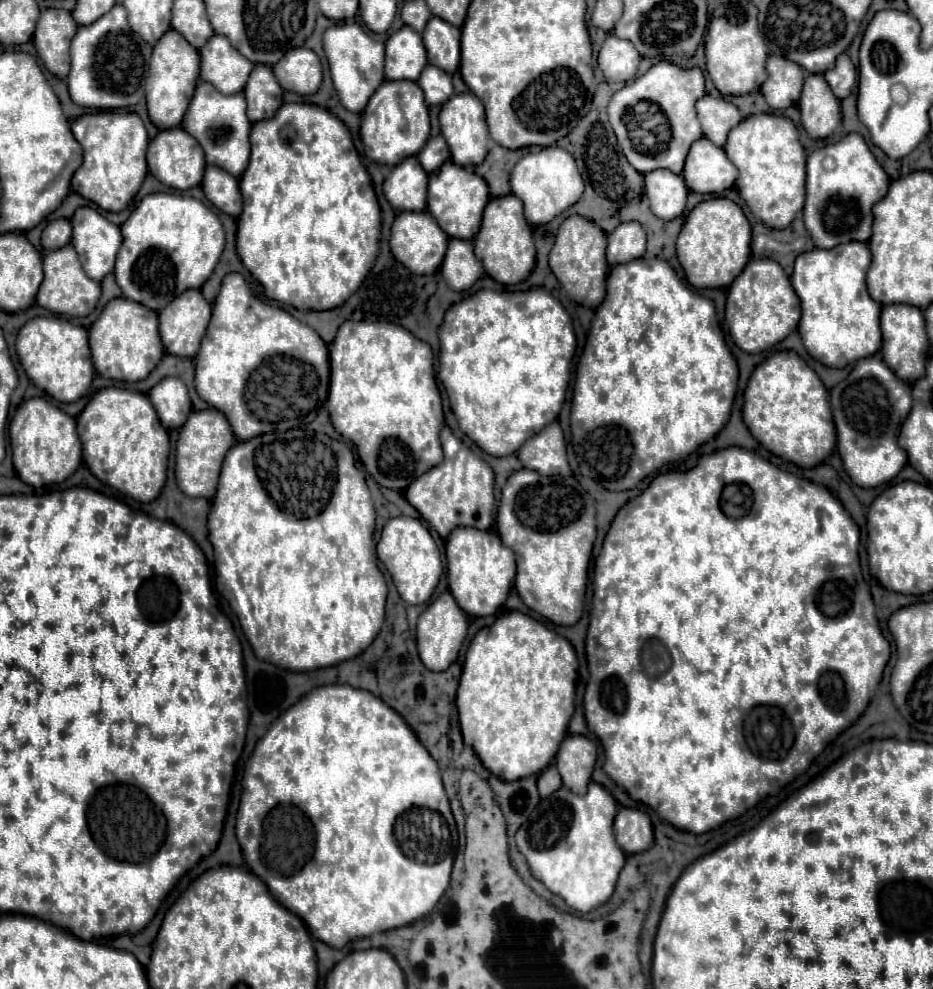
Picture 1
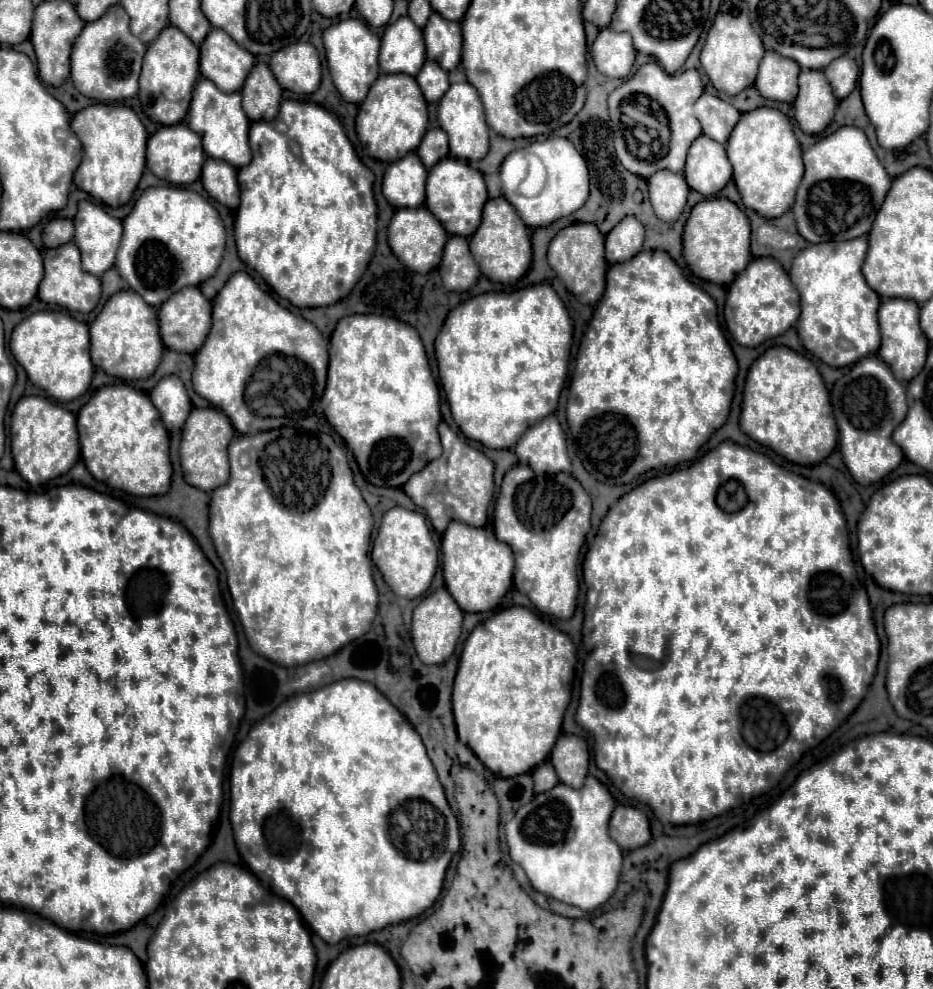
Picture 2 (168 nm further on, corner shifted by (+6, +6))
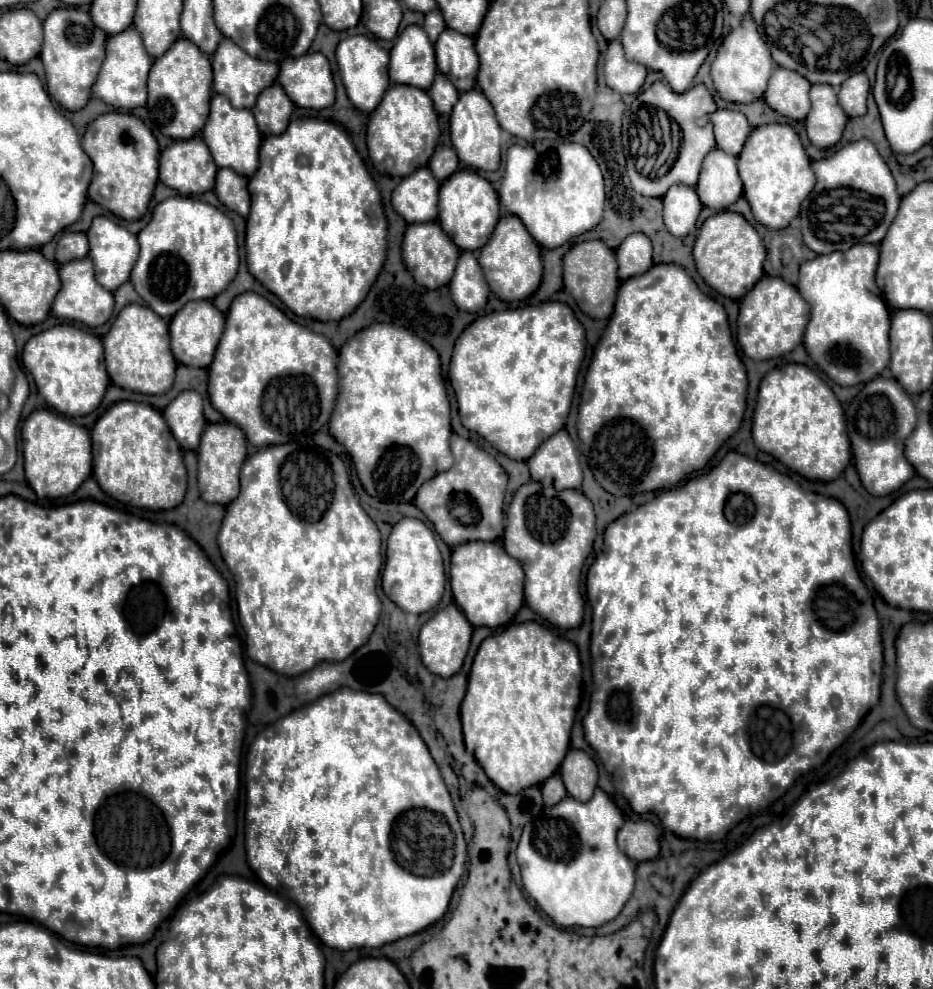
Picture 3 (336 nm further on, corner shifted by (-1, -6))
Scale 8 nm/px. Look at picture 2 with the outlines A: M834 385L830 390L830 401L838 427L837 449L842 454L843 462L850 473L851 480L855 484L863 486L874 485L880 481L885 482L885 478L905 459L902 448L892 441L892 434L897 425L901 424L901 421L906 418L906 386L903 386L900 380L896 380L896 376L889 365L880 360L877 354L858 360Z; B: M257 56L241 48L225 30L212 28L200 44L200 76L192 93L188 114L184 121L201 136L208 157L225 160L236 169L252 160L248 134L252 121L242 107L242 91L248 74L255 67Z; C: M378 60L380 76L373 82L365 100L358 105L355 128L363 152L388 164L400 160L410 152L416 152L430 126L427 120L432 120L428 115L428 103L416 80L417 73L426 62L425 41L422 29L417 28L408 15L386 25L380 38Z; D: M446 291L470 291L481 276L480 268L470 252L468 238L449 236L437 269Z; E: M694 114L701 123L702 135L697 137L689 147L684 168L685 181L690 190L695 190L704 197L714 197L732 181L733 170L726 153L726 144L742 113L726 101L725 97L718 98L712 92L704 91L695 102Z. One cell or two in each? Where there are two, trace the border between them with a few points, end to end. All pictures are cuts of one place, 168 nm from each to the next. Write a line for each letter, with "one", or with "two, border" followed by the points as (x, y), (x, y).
A: one
B: two, border (200, 76), (210, 79), (222, 91), (239, 92)
C: two, border (381, 72), (401, 72), (415, 77)
D: one
E: two, border (702, 135), (708, 135), (725, 145)

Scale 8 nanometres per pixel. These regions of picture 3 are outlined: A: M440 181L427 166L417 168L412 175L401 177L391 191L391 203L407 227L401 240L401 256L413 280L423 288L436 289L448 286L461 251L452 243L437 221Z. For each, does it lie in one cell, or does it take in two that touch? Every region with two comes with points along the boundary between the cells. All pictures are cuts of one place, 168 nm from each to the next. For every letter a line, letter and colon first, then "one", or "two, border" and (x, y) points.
A: two, border (436, 221), (424, 220), (407, 225)

